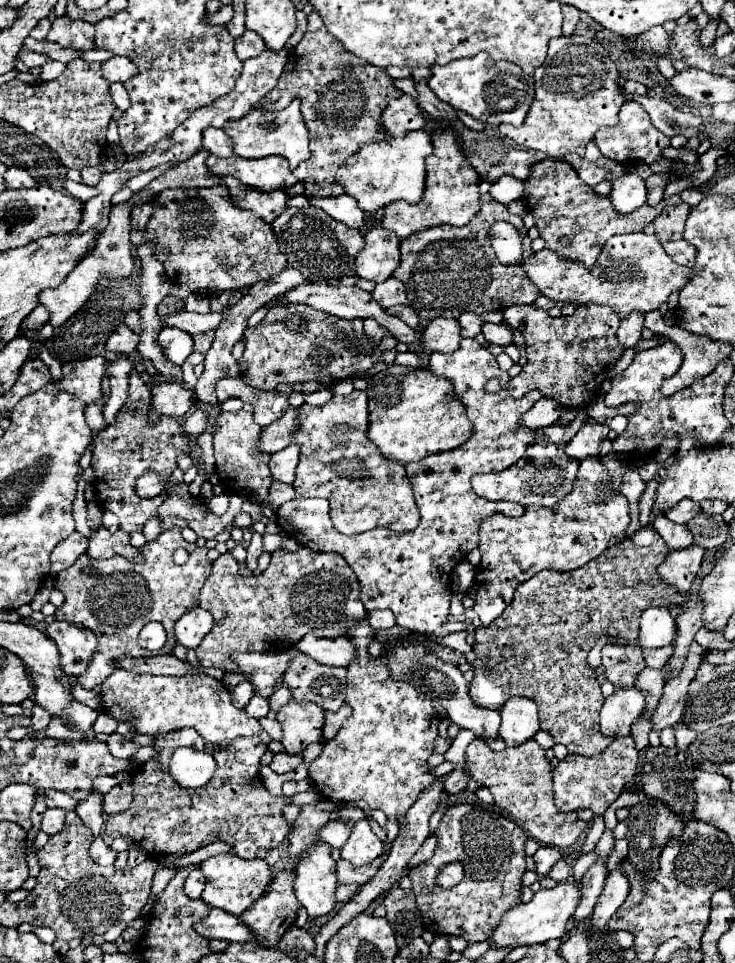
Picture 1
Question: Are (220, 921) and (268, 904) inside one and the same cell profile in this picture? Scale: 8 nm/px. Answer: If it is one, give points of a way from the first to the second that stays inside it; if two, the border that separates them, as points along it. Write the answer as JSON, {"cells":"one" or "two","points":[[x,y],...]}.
{"cells":"two","points":[[239,918],[239,921],[242,921],[243,925],[251,931],[253,937],[256,937],[257,941],[260,942]]}

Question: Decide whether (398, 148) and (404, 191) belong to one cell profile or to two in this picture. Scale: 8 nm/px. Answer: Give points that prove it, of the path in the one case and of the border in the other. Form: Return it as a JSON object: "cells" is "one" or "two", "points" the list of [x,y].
{"cells":"one","points":[[410,163]]}

